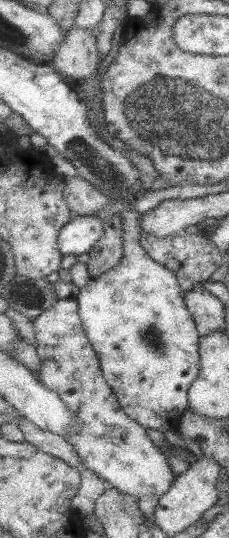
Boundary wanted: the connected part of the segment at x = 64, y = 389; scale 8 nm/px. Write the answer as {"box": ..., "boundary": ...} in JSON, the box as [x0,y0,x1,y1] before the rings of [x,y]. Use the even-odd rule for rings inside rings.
{"box":[34,299,177,498],"boundary":[[[60,299],[51,309],[34,318],[34,324],[36,329],[35,348],[40,359],[38,379],[42,385],[59,394],[59,397],[72,411],[72,415],[80,423],[78,430],[71,430],[65,435],[73,444],[75,453],[91,471],[94,471],[101,479],[109,481],[111,487],[137,497],[145,497],[152,493],[161,498],[174,485],[174,482],[171,481],[176,479],[177,475],[173,474],[169,460],[161,449],[149,439],[145,428],[127,415],[122,403],[119,403],[118,396],[114,394],[113,388],[107,384],[98,352],[93,347],[89,335],[86,334],[86,326],[82,322],[78,300]]]}

